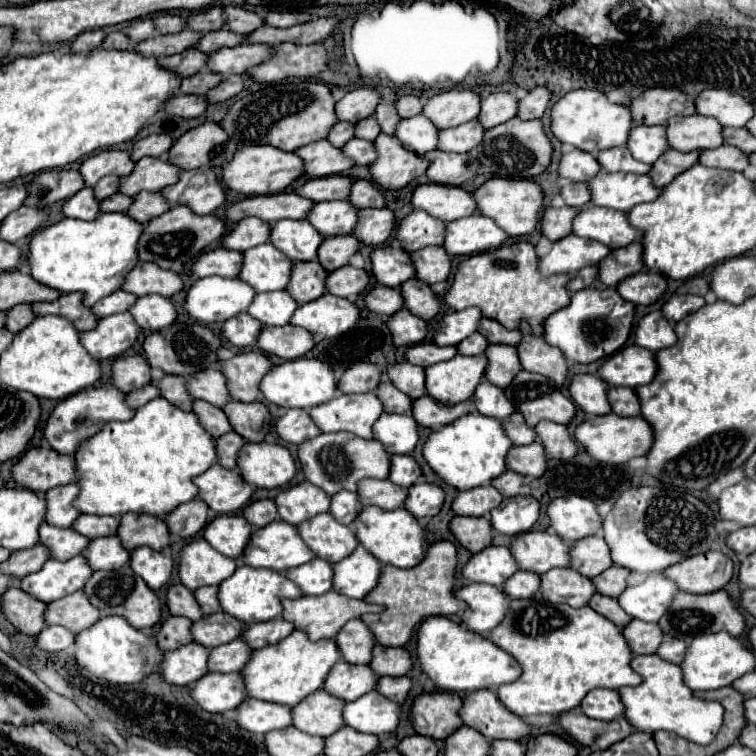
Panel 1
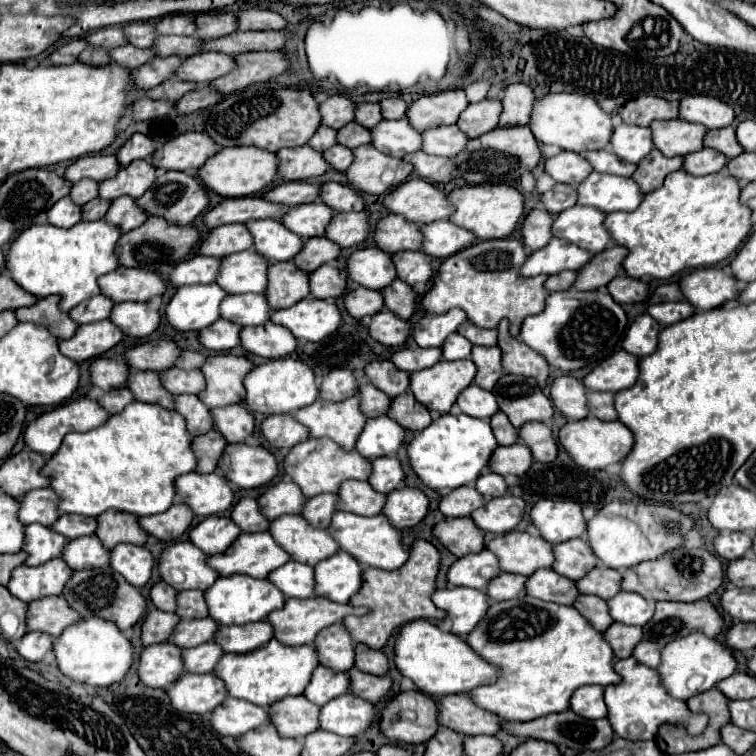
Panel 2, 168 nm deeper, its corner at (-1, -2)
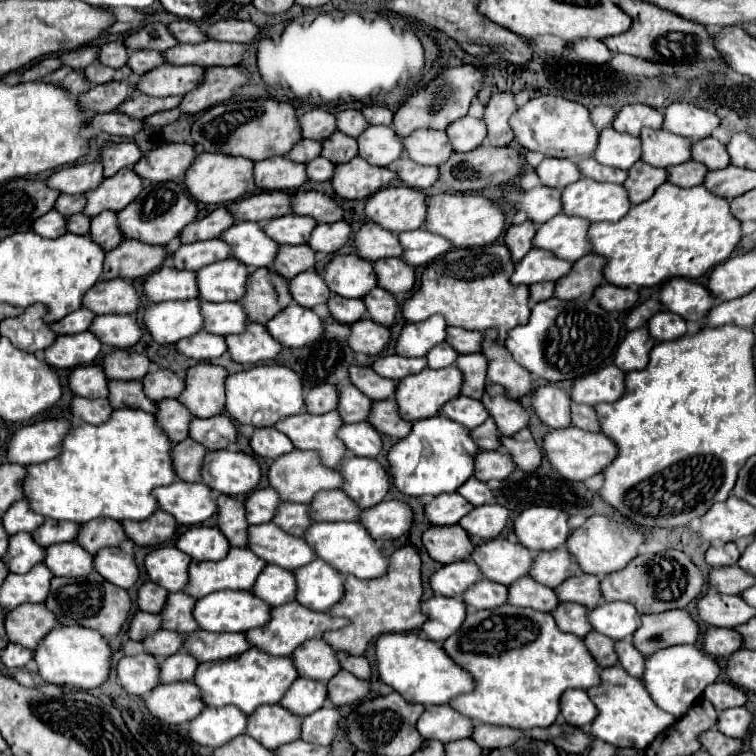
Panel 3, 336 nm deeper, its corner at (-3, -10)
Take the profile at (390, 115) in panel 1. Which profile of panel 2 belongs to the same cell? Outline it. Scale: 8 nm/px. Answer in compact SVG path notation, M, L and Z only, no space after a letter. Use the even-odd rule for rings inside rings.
M357 104L357 110L355 110L357 124L361 124L365 128L375 128L375 124L379 124L379 120L383 120L379 104Z

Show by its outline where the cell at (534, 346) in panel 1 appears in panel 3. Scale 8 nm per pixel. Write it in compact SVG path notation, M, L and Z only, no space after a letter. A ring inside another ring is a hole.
M487 328L481 342L481 354L487 358L487 380L503 386L505 394L517 400L531 392L531 374L513 360L505 346L499 346L495 340L497 330Z

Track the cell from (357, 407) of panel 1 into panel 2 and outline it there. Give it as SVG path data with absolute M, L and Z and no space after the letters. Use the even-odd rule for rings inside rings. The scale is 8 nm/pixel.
M359 396L347 398L343 402L317 400L315 404L297 410L293 416L309 428L311 438L327 436L345 450L355 448L355 440L367 422L367 416L361 412Z

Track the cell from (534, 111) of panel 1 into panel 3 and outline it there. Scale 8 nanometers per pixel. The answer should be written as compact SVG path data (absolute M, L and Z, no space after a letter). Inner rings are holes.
M501 92L501 94L493 94L491 100L487 102L485 108L485 126L487 126L487 144L489 146L509 146L515 136L507 124L509 116L517 110L515 102L513 102L513 94L511 92Z

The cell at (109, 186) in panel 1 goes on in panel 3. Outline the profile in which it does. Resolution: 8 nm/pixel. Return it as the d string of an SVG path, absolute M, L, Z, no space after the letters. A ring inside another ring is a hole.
M61 194L57 204L55 204L55 210L61 212L63 216L71 216L71 214L77 214L85 208L85 196L83 194L75 194L75 196L69 196L69 194Z

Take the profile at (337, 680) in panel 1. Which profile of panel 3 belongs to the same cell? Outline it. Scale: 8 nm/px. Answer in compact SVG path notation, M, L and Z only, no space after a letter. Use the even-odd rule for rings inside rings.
M297 678L279 704L297 716L309 716L327 704L327 688L323 682Z

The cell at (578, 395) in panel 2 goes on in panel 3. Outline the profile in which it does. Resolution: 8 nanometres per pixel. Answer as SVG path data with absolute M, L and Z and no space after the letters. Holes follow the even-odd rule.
M555 384L539 386L531 394L531 406L539 420L549 428L567 428L571 424L571 398Z

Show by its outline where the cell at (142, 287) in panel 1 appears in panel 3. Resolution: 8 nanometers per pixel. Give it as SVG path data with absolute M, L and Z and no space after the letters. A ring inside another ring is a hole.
M115 278L97 282L83 300L93 314L133 314L139 308L139 294L131 282Z

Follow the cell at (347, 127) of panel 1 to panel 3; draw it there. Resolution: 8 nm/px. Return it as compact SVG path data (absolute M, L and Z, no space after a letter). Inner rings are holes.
M299 140L289 154L285 154L285 158L289 160L297 160L297 162L309 162L313 158L317 158L321 152L321 142L315 140Z

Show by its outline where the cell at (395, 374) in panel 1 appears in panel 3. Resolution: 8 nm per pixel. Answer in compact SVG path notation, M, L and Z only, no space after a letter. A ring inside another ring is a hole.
M349 366L349 380L371 400L387 400L395 392L395 382L389 378L381 378L371 368L365 366Z

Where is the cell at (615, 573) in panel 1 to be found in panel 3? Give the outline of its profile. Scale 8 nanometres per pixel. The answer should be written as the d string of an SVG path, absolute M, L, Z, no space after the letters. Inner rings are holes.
M593 574L573 576L571 580L565 580L565 584L559 584L557 588L553 588L553 592L557 594L559 602L577 602L589 610L603 600L599 578Z

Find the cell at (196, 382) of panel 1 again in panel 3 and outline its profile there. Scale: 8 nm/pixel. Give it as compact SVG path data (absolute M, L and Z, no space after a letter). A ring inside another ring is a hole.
M153 370L141 380L141 384L145 388L145 396L149 396L153 402L177 398L185 388L185 380L175 376L171 370Z

